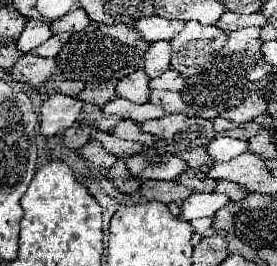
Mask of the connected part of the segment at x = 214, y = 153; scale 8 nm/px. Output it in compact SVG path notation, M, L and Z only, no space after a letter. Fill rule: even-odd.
M223 135L213 137L213 141L209 141L209 145L205 149L213 161L229 161L229 159L249 151L247 141L239 141L239 139L231 139L231 137L223 137Z

